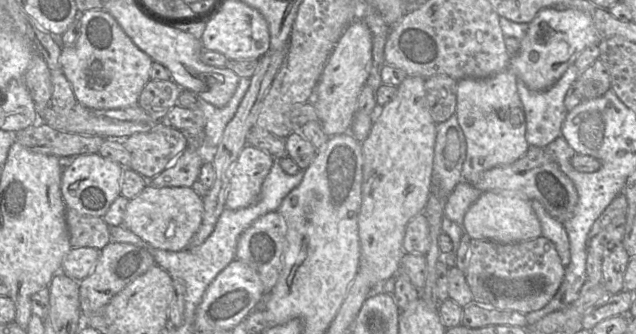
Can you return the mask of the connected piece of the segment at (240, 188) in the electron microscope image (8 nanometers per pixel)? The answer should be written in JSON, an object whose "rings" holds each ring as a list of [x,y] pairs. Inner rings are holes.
{"rings":[[[246,145],[233,166],[226,207],[236,210],[253,204],[260,194],[273,161],[274,158],[264,150]]]}

